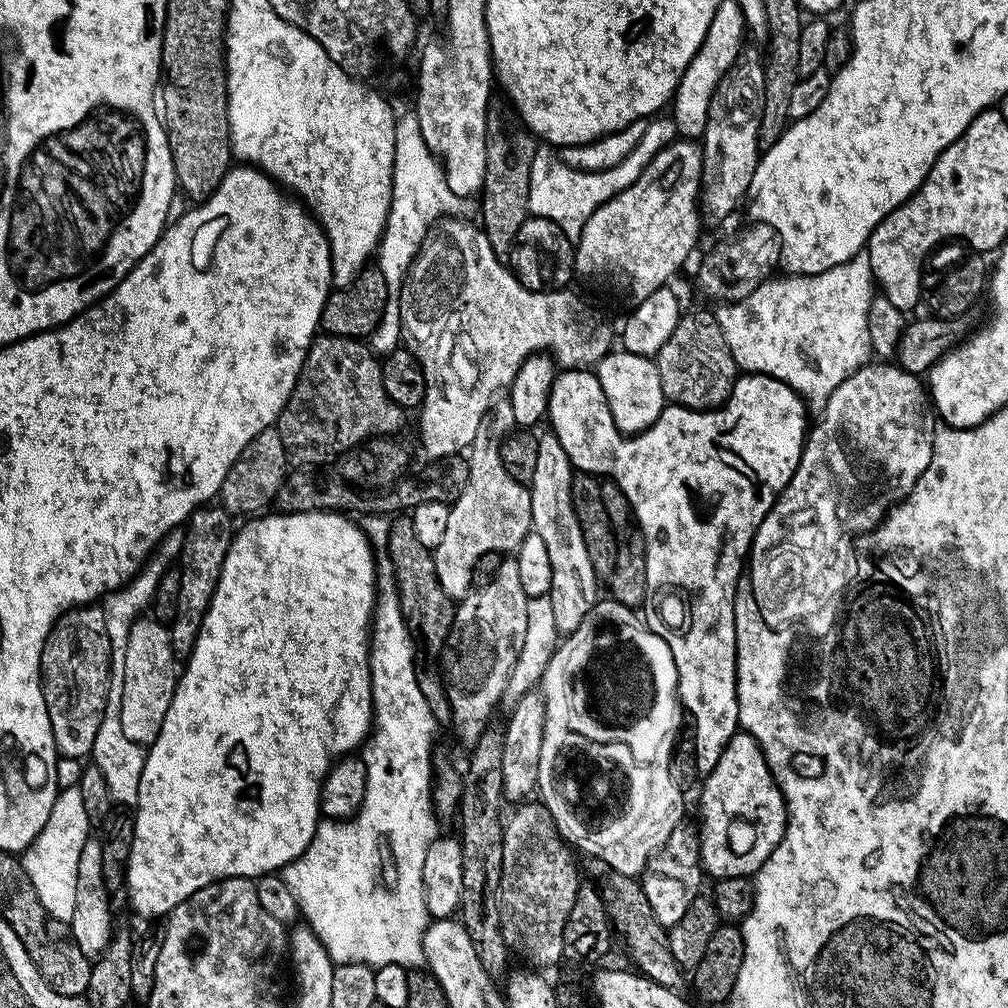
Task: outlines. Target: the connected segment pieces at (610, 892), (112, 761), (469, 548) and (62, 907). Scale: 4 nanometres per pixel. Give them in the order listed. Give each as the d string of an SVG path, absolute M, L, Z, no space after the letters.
M620 872L609 875L608 885L603 885L602 895L608 911L608 919L615 935L624 939L624 948L633 960L635 971L639 975L673 990L679 989L680 983L685 983L686 976L674 962L670 954L670 942L666 929L654 918L654 910L650 910L650 902L646 902L646 894L642 890L639 879L623 876Z
M183 527L166 533L160 539L160 545L156 547L155 552L144 561L140 571L128 583L123 584L115 592L108 593L102 600L106 618L106 635L110 638L110 650L112 651L112 677L108 683L106 710L102 722L98 726L98 734L94 734L94 746L90 756L102 770L102 775L106 777L110 798L113 805L116 806L135 806L138 802L138 786L142 782L142 766L146 755L145 749L141 745L130 742L130 738L126 738L126 734L122 734L122 722L120 721L122 682L126 678L126 646L130 638L130 630L134 626L134 622L141 619L151 609L159 580L166 574L168 568L177 563L182 554L185 535Z
M506 398L497 399L482 418L474 442L467 449L468 478L458 499L450 505L446 535L432 552L438 582L453 602L463 600L473 587L472 571L482 554L515 553L528 533L533 531L531 491L509 474L500 453L515 428L510 402Z
M78 786L61 787L56 794L54 810L46 818L46 826L29 848L22 853L24 872L30 878L42 906L54 918L70 922L74 918L74 897L78 891L78 860L82 846L90 839L90 825L86 818L86 805L82 803L82 790Z

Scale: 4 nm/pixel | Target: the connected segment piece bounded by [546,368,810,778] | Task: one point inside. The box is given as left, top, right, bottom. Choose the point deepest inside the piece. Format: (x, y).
(700, 482)

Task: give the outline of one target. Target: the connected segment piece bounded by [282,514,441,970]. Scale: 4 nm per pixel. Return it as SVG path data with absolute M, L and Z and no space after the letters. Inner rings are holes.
M368 514L363 517L362 527L368 540L372 544L372 550L376 553L376 599L379 601L376 611L372 613L372 631L370 633L370 682L372 683L372 731L368 733L366 743L362 748L362 759L366 766L366 794L362 798L362 806L356 815L348 820L321 819L314 830L314 838L310 846L294 862L290 862L282 869L283 880L293 892L297 900L299 915L303 923L311 928L312 932L320 939L326 954L332 959L333 965L341 964L368 964L373 970L382 966L397 964L403 968L419 969L425 963L424 959L424 932L428 929L430 917L424 887L422 886L422 866L426 863L426 850L435 842L441 831L441 821L434 811L434 755L432 756L432 739L436 736L438 725L432 716L430 706L422 695L422 689L418 686L418 678L414 678L414 654L416 648L412 645L410 630L406 630L406 622L402 618L402 602L400 601L400 587L396 581L396 571L390 551L390 520L384 514Z

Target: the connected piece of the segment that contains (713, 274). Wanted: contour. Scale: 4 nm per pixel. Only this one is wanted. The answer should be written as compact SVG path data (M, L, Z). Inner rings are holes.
M755 221L744 232L732 232L729 240L716 243L703 258L696 272L699 290L714 304L733 304L749 297L757 287L769 279L781 263L781 236L771 224Z

